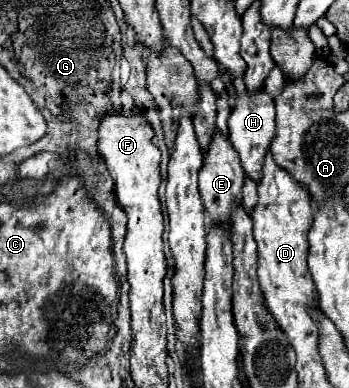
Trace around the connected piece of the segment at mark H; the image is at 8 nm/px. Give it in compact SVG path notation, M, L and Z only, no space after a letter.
M258 91L256 95L238 95L236 97L236 107L228 119L230 127L230 143L238 151L242 167L250 179L256 183L262 179L262 165L264 165L264 155L268 153L268 147L276 135L276 123L274 123L274 101L270 95L264 91Z

